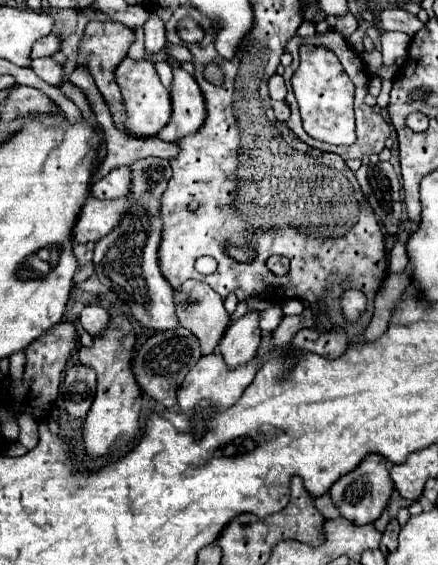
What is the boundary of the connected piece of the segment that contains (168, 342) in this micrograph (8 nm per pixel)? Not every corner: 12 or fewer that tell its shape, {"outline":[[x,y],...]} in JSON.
{"outline":[[186,328],[158,332],[134,354],[140,388],[166,408],[200,360]]}

